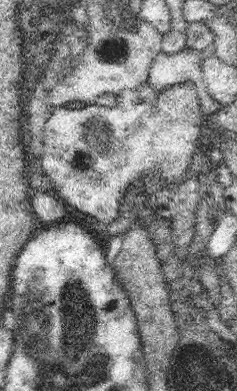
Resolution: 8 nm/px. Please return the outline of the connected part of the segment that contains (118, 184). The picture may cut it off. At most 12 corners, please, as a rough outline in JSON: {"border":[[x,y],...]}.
{"border":[[190,82],[153,104],[57,106],[43,173],[107,226],[139,178],[187,180]]}

